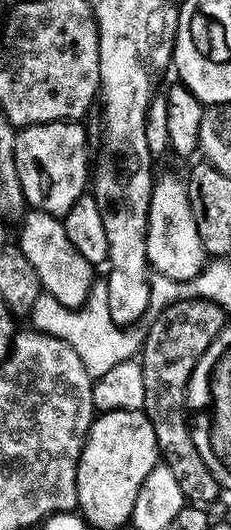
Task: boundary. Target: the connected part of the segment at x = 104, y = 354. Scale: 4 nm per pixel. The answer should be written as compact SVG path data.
M104 284L93 285L88 301L79 308L63 306L58 300L54 300L54 296L41 292L32 309L30 321L31 329L58 336L58 340L66 340L66 344L70 344L70 348L74 348L74 352L82 356L82 364L86 364L86 372L93 379L110 372L114 364L133 361L142 349L141 331L136 331L136 328L122 328L111 319L107 288Z

